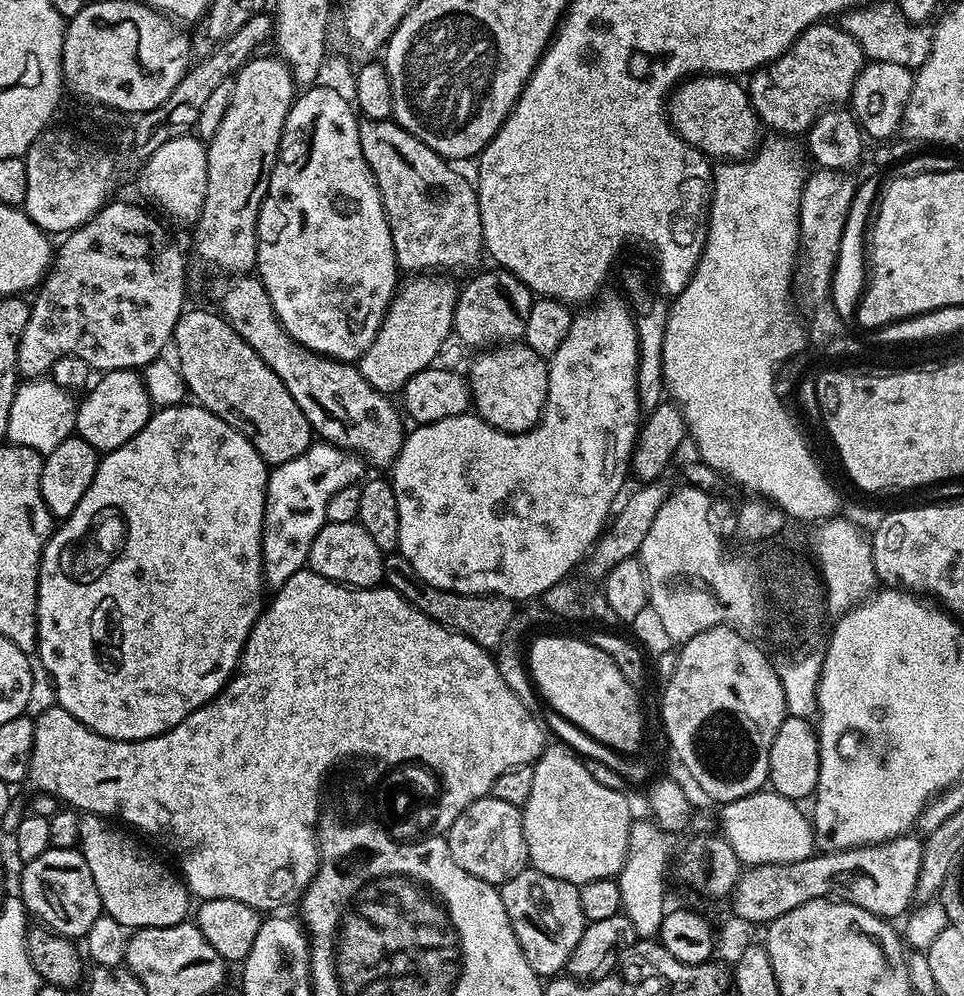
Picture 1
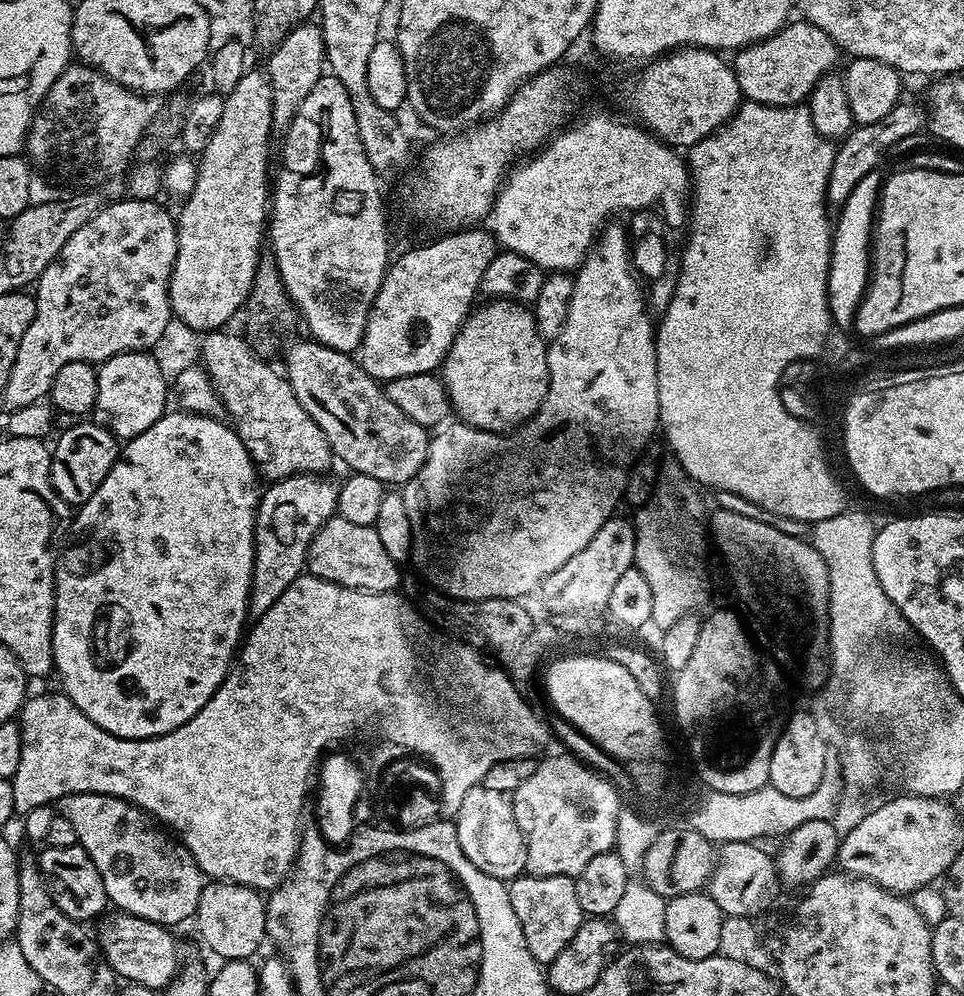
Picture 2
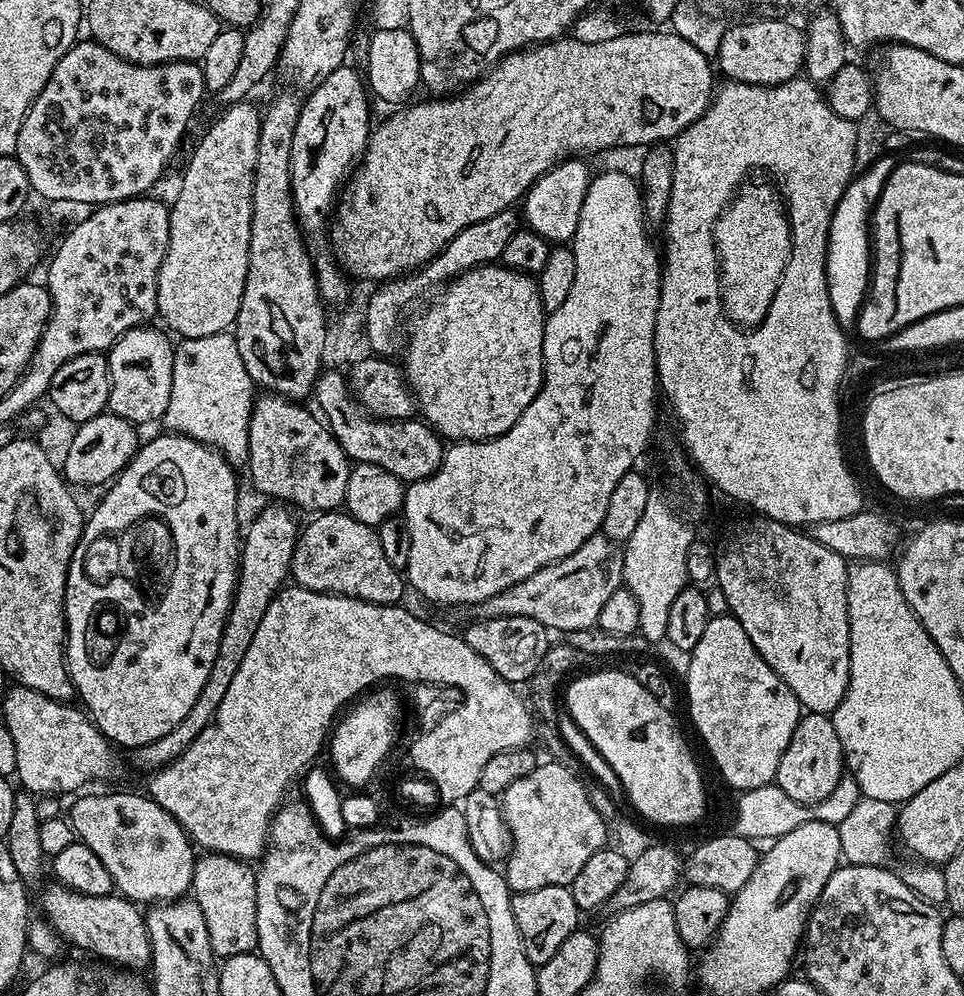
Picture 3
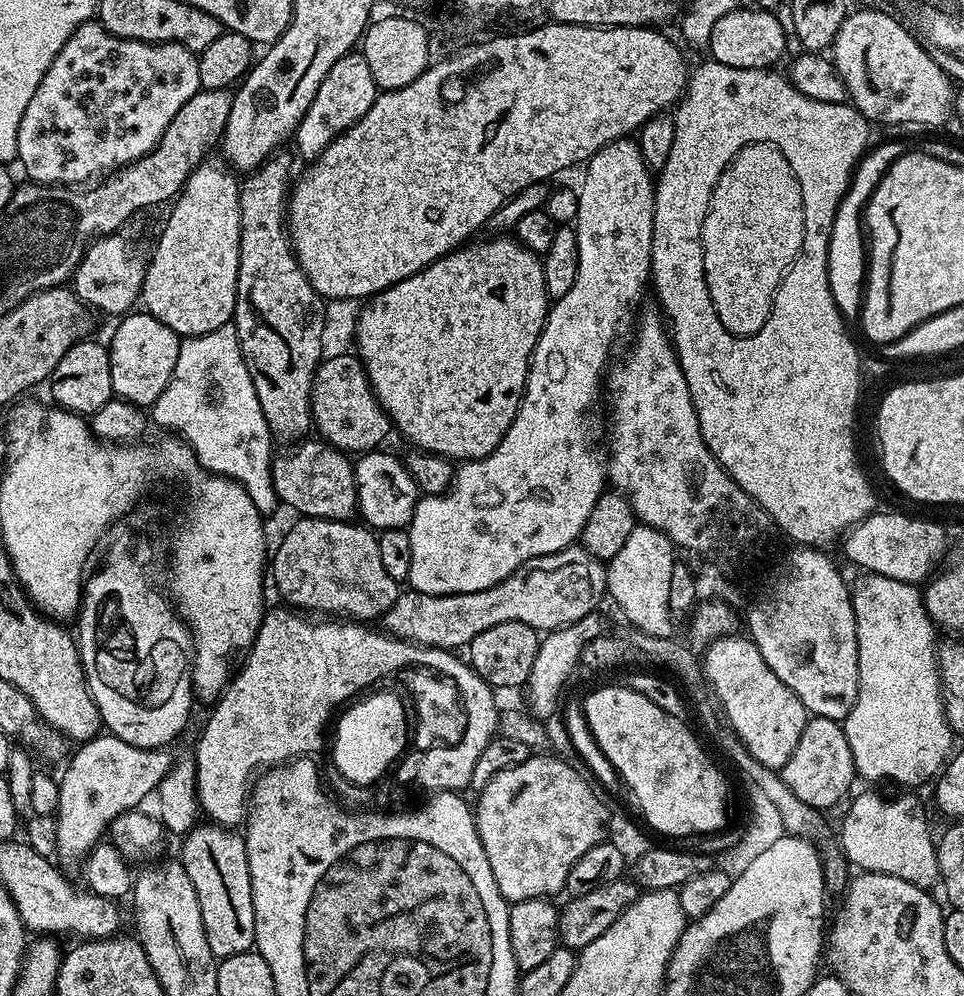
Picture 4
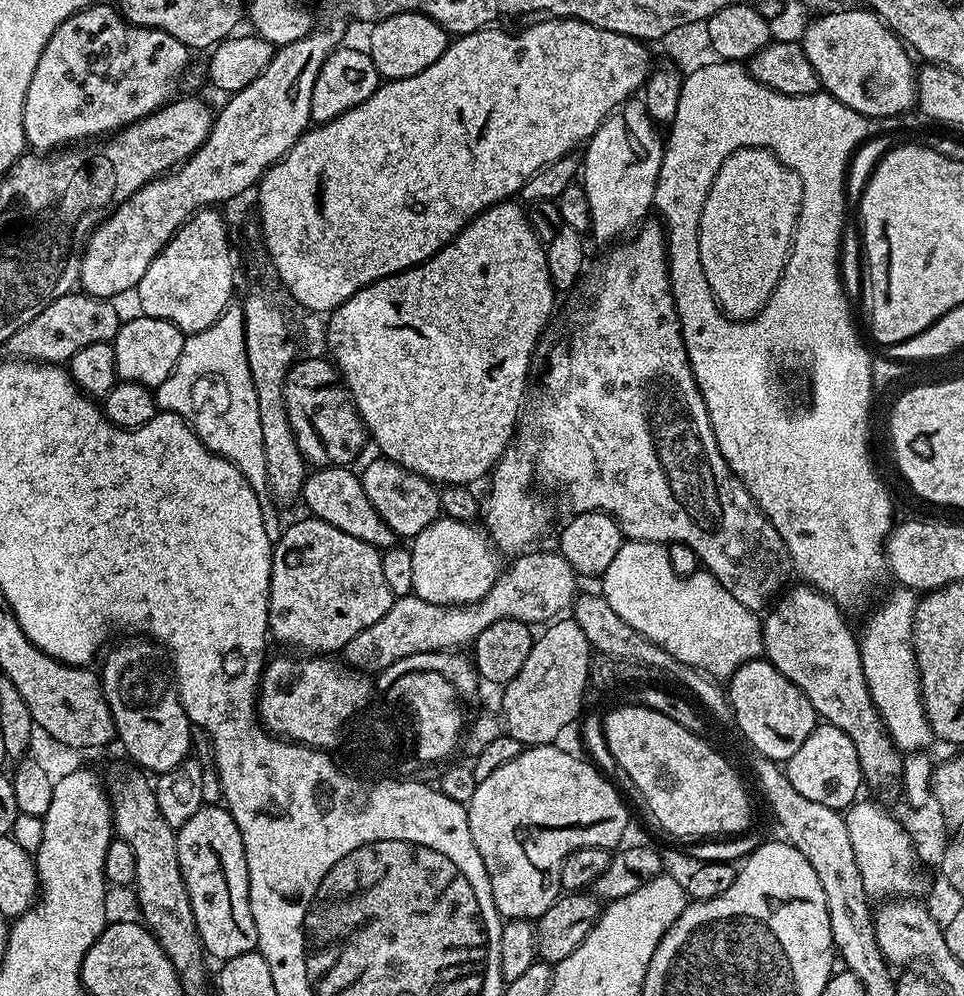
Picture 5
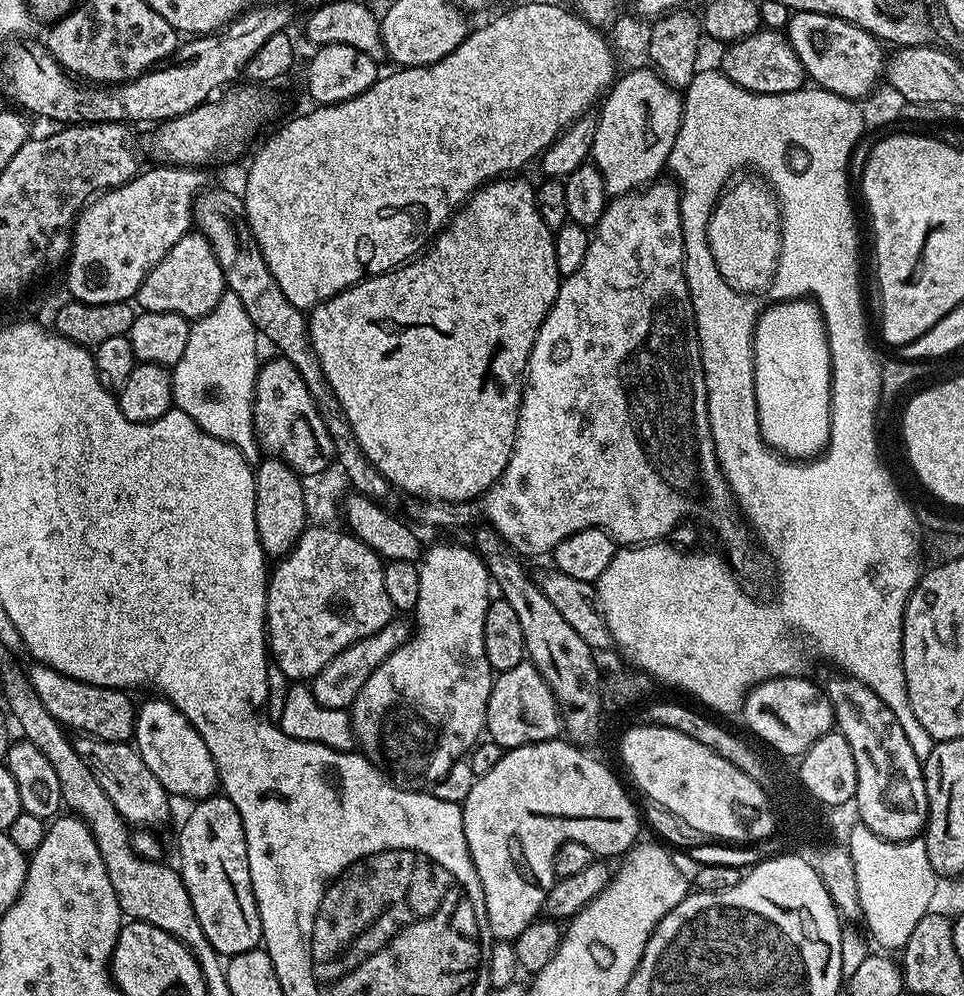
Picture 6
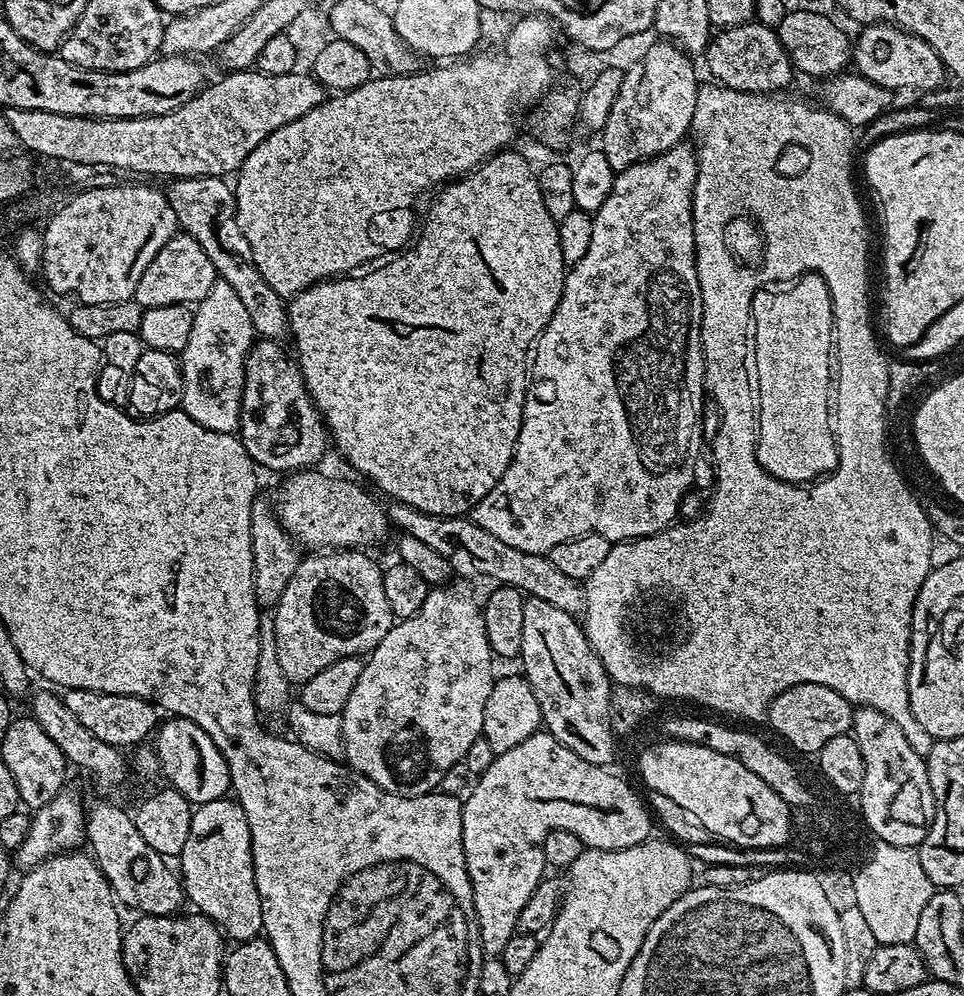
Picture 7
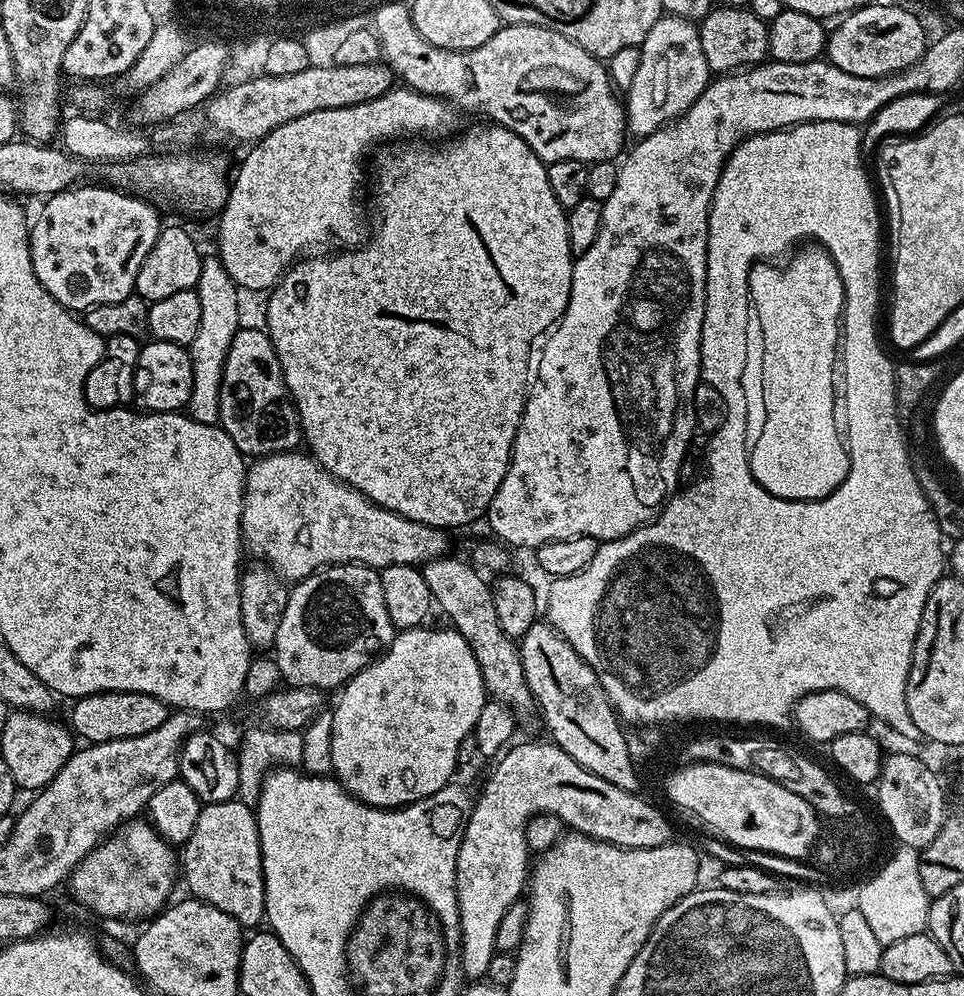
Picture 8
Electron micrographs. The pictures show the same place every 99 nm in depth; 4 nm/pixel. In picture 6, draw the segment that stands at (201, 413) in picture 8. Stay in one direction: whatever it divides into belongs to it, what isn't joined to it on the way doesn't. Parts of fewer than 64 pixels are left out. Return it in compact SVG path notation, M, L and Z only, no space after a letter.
M226 290L218 298L218 306L191 325L186 350L171 369L173 405L190 414L206 434L232 444L250 462L262 456L252 409L256 374L262 363L261 357L256 357L256 336L258 340L257 326L250 322L246 306L242 306L238 294Z

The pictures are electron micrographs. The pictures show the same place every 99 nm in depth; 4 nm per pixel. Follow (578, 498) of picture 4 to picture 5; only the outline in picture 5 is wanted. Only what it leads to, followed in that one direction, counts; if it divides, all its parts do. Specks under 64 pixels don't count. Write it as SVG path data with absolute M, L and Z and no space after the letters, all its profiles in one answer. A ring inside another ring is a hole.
M633 98L624 101L617 111L610 113L604 119L602 126L598 126L595 134L588 139L583 152L582 187L586 194L586 202L592 219L590 236L591 239L593 236L600 244L609 243L608 245L611 245L613 242L627 237L647 217L644 215L647 214L648 208L650 212L653 207L652 199L658 182L658 170L662 166L662 158L664 157L662 132L652 115L648 113L643 99ZM509 450L497 462L490 473L492 489L488 492L488 504L483 505L482 521L488 527L492 540L504 552L520 554L525 551L548 528L548 506L536 492L531 492L528 487L534 484L534 468L520 452ZM437 518L427 524L417 536L411 537L414 558L414 586L418 598L435 604L473 604L490 590L498 575L496 560L488 540L463 520Z

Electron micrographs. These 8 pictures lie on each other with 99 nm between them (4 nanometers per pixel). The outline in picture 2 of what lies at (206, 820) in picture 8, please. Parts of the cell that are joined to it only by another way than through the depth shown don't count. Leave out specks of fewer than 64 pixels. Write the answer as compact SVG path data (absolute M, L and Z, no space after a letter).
M223 882L205 883L201 890L201 897L194 915L194 923L204 939L204 944L216 956L221 956L221 961L246 960L251 961L252 955L260 948L260 943L265 943L268 931L266 930L266 900L255 888L241 888L239 884L226 884Z

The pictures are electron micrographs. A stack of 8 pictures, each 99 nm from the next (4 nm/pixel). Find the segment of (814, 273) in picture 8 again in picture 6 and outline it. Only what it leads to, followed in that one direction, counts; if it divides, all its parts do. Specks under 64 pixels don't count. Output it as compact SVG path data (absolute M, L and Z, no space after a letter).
M797 298L795 300L777 300L769 303L769 308L759 313L754 325L754 338L752 339L752 384L756 387L756 409L758 410L758 426L762 438L773 452L787 456L794 460L806 460L820 455L828 446L830 426L832 425L832 355L828 345L828 335L824 329L824 319L820 307L811 298Z

